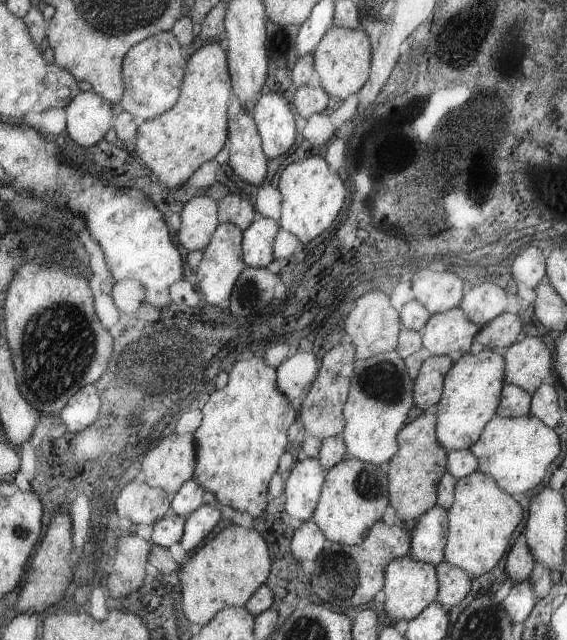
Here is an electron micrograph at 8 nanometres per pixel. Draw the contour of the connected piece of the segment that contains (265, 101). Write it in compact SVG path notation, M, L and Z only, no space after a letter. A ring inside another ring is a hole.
M278 91L262 95L252 113L264 139L264 151L268 159L280 157L294 147L298 141L298 127L290 101L284 97L284 93Z

